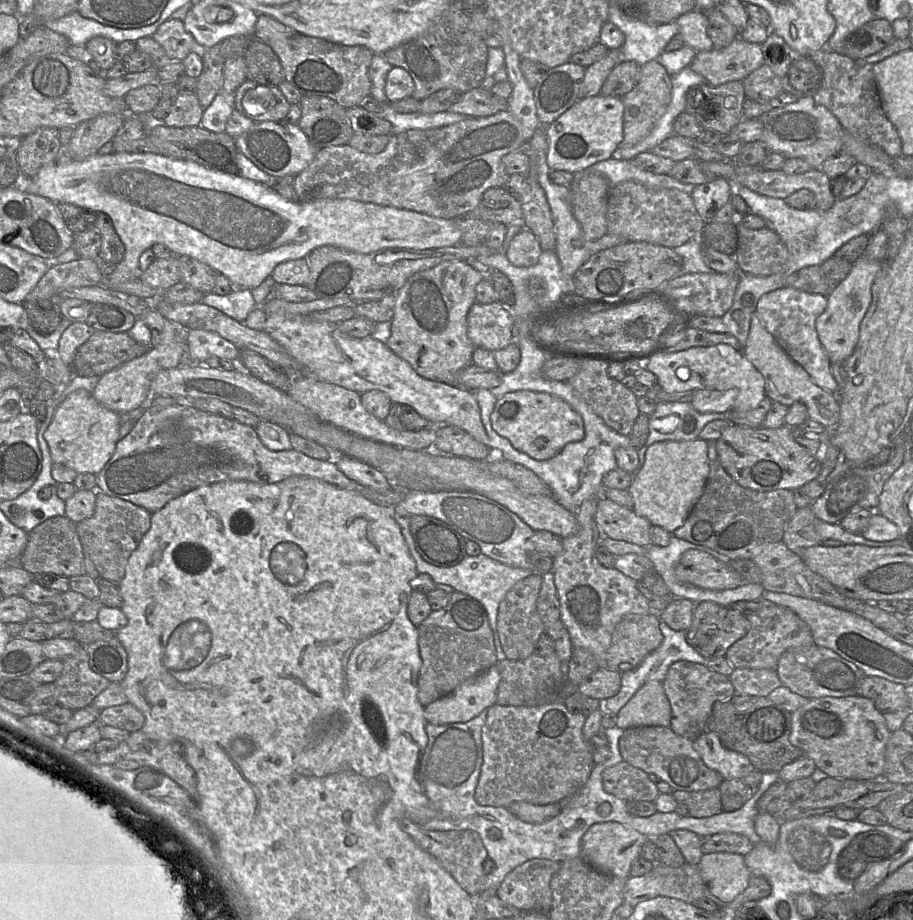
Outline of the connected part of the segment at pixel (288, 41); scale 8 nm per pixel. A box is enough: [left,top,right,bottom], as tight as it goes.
[253,14,374,109]

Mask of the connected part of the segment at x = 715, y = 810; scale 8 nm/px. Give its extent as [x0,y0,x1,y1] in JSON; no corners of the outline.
[672,788,723,817]

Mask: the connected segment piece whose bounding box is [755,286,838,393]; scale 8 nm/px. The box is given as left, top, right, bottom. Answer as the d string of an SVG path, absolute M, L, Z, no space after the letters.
M784 286L763 294L757 303L755 314L789 357L809 374L812 381L832 393L838 387L837 382L831 373L830 359L815 328L816 319L824 312L826 306L825 295Z

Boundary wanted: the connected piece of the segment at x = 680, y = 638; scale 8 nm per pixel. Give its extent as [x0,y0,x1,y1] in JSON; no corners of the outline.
[604,621,709,715]

